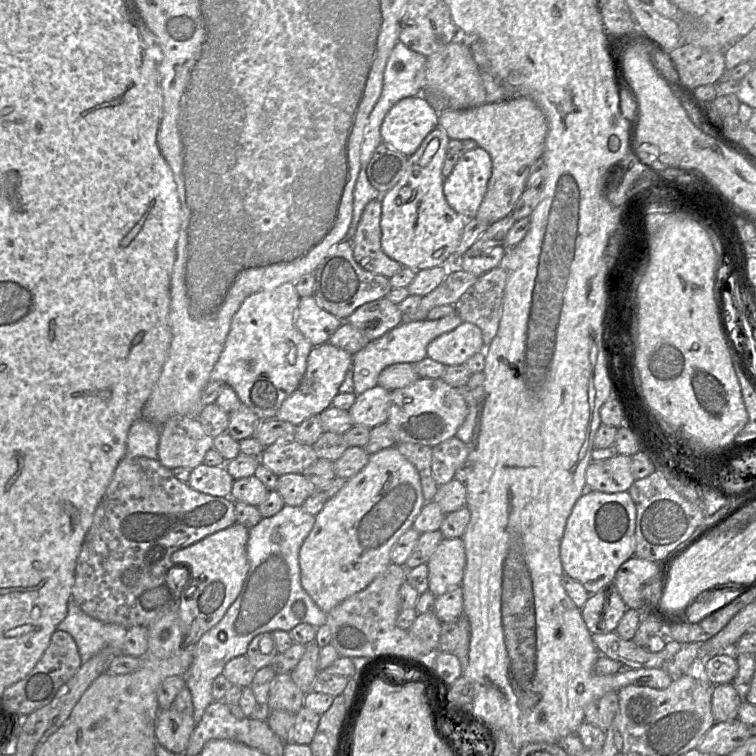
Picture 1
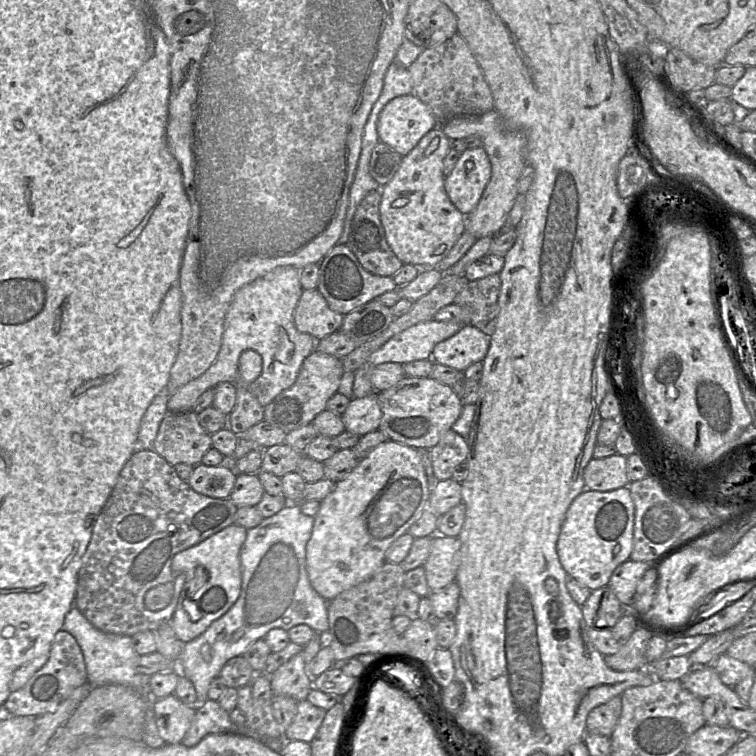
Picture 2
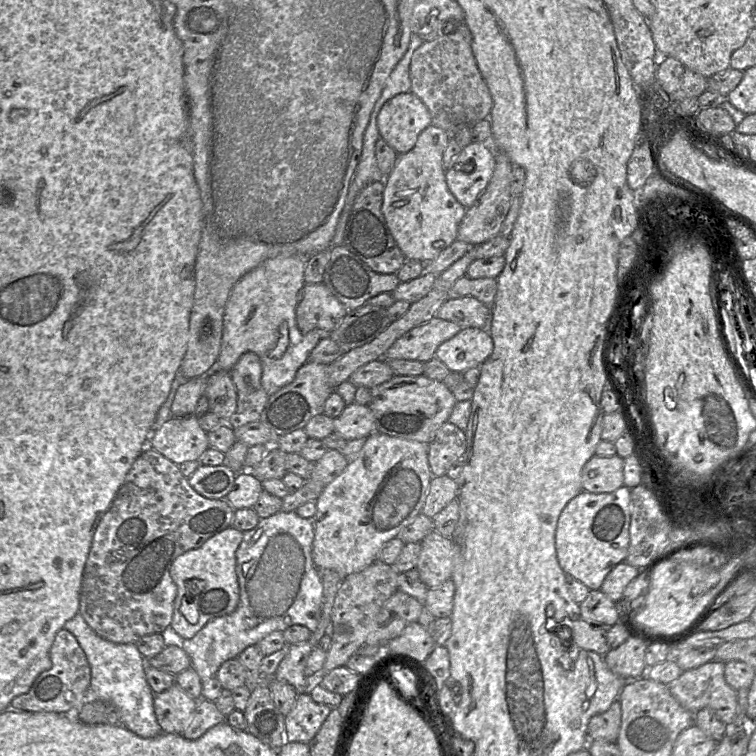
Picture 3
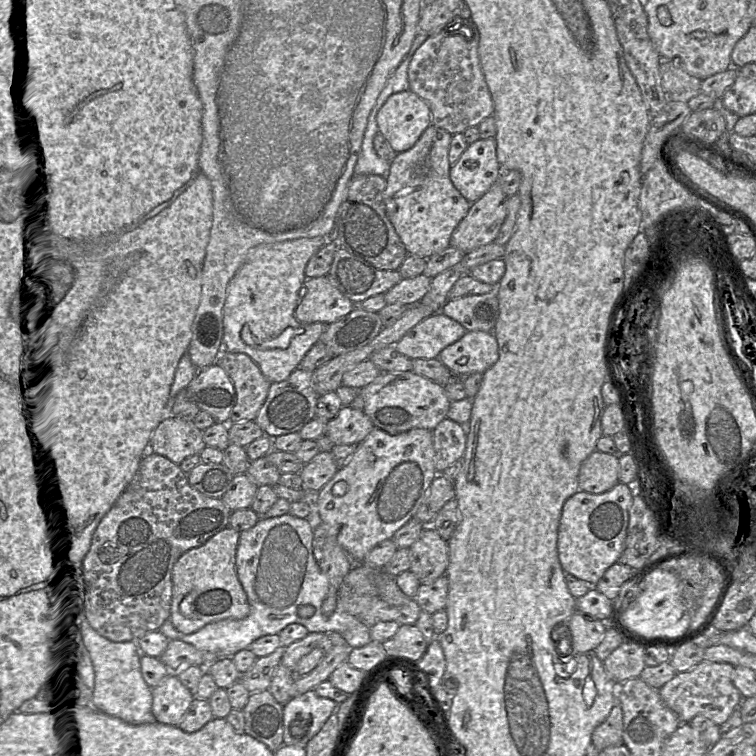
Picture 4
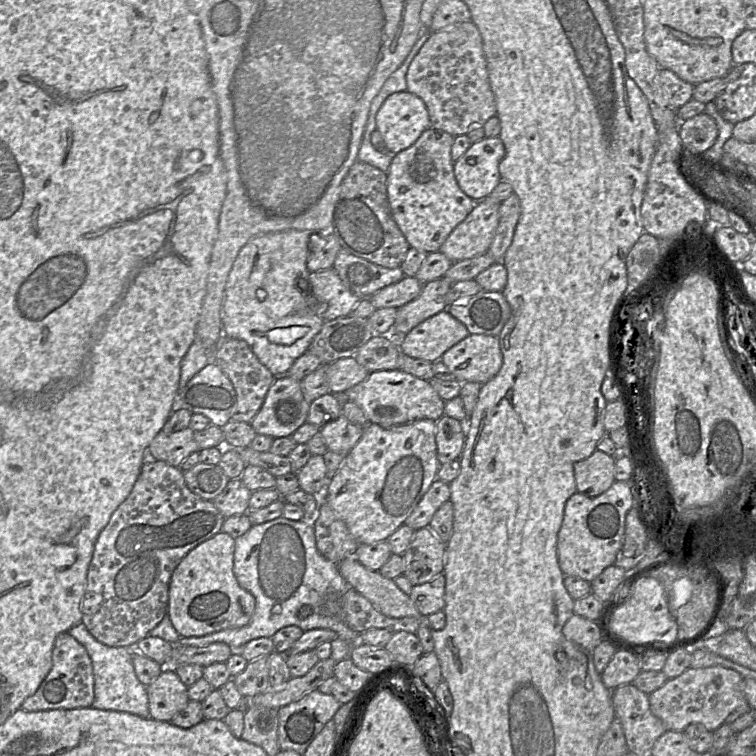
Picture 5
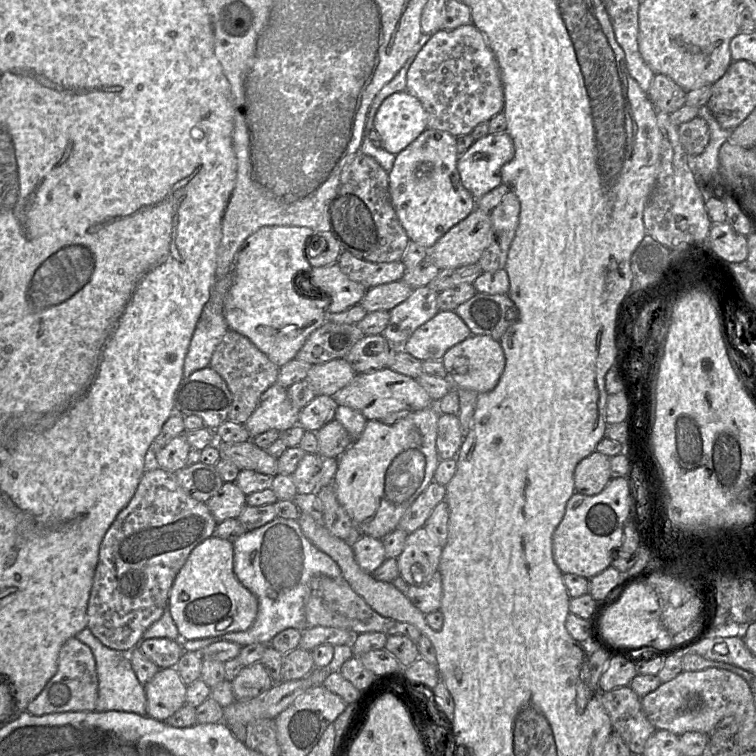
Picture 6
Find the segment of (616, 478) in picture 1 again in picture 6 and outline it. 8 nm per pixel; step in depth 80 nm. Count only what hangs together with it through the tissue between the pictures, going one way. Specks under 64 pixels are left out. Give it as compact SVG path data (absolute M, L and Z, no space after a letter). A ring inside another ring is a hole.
M593 451L574 469L575 492L592 496L600 493L611 479L610 457Z

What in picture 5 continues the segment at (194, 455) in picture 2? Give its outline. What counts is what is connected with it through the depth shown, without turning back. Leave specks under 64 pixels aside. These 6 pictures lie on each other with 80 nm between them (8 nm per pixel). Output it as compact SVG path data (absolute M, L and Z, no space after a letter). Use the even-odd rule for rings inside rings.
M189 427L173 433L161 430L148 446L148 460L164 461L179 467L191 453L200 450L194 439L194 431Z

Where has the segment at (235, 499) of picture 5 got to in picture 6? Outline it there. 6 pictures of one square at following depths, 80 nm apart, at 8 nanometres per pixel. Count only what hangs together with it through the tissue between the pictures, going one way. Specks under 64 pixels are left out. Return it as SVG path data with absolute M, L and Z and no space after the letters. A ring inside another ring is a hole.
M224 482L217 494L212 496L206 505L217 523L226 519L237 518L246 503L247 495L235 482Z

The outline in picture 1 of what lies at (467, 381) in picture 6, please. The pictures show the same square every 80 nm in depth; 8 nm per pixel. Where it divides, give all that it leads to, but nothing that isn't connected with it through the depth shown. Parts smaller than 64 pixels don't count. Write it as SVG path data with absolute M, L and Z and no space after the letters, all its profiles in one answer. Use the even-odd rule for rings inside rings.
M462 322L450 332L444 333L427 346L427 357L447 365L460 365L474 354L484 352L482 332L478 326Z

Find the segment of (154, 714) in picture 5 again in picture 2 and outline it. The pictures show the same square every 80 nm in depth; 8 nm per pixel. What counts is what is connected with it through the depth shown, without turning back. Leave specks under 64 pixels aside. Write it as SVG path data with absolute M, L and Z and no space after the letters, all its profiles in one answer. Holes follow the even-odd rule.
M172 694L153 700L153 711L161 738L166 744L179 744L192 724L196 707L184 704Z

